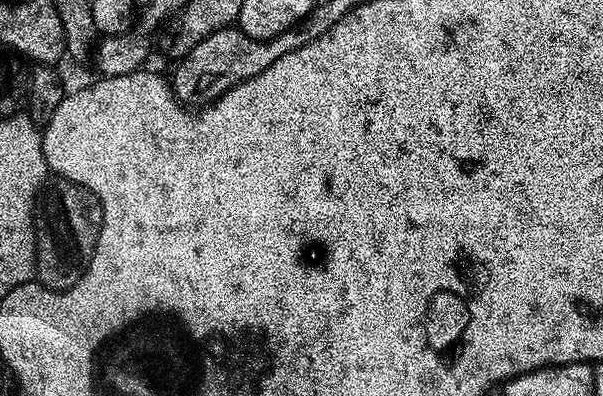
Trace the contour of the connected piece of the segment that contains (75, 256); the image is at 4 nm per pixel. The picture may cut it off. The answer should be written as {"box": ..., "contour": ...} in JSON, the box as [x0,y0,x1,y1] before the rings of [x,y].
{"box":[33,178,103,292],"contour":[[[51,178],[40,188],[35,202],[33,213],[35,225],[35,260],[59,260],[59,280],[53,280],[49,290],[57,292],[57,286],[69,286],[72,288],[87,268],[87,263],[95,252],[99,231],[103,225],[103,207],[99,205],[99,199],[88,190],[83,184],[62,178]]]}

